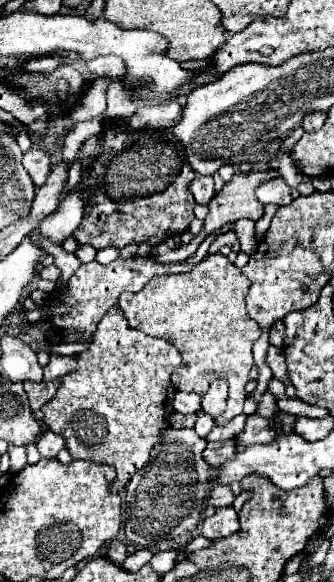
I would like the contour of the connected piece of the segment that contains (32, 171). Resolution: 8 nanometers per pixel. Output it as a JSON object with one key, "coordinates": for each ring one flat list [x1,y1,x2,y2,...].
{"coordinates":[[32,146,32,150,24,154,22,164,24,164,26,172,30,174,34,186,40,188,40,186,46,182,48,172,50,172,50,156,44,154,42,150,38,150,36,146]]}

